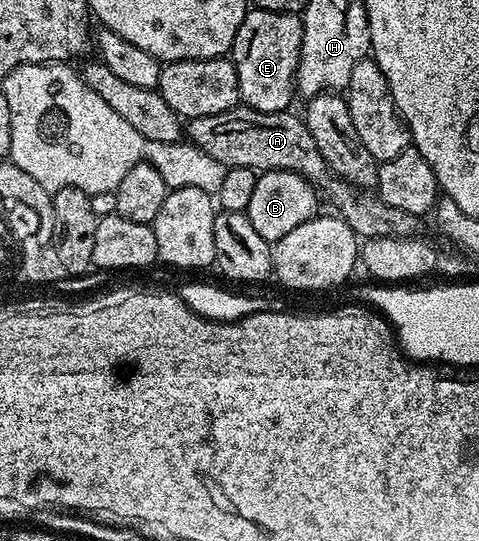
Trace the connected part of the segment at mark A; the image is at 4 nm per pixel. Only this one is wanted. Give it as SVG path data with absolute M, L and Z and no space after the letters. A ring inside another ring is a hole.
M237 106L222 114L188 120L186 136L191 144L210 154L210 158L218 158L225 169L253 168L257 174L274 170L300 173L309 184L319 189L323 199L325 196L336 207L333 208L335 215L348 223L357 237L410 240L421 235L421 217L394 206L386 206L379 195L362 195L361 189L334 175L326 158L322 158L322 150L318 150L318 142L314 142L314 134L310 134L303 119L297 113L295 116L292 110L259 112L253 108Z

